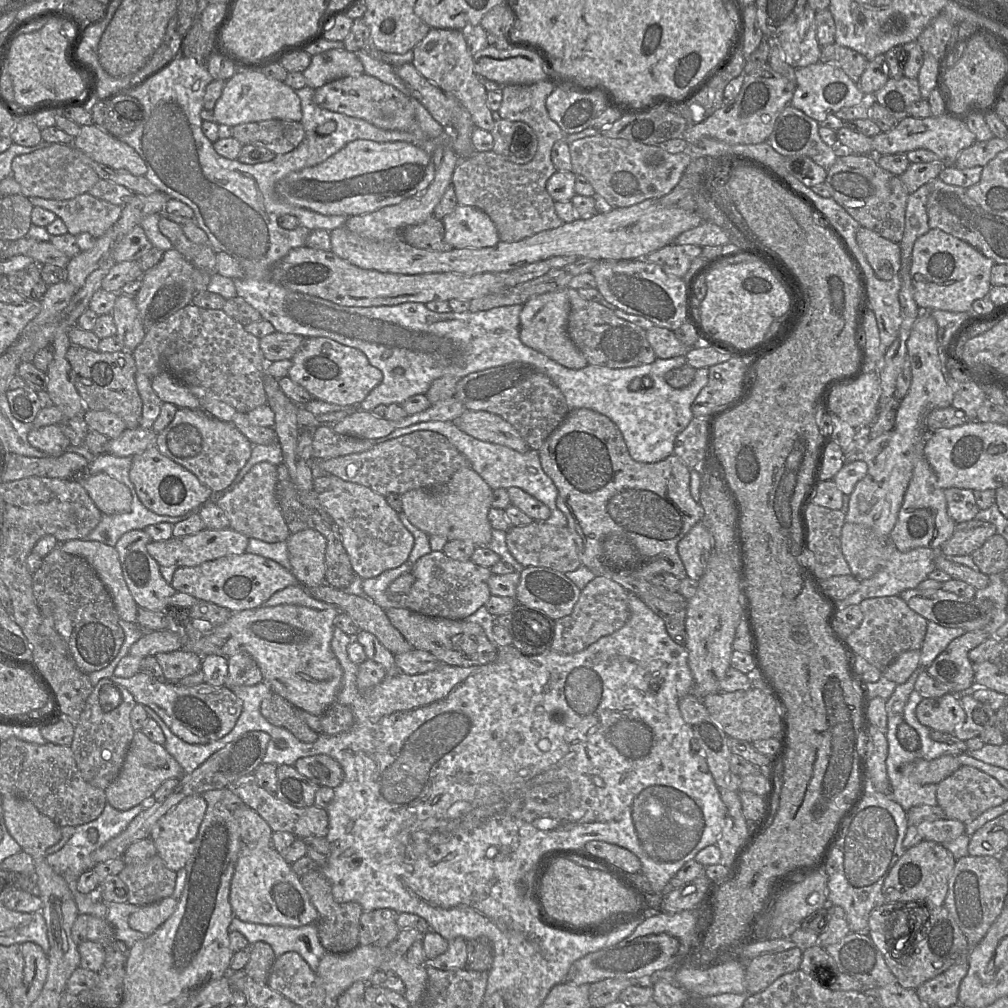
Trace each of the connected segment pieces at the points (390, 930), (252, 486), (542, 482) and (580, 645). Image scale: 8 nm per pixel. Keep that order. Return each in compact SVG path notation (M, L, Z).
M392 909L363 911L360 916L359 945L387 948L399 931L399 913Z
M270 462L254 465L243 479L230 491L216 499L217 506L229 520L229 528L245 535L268 543L283 542L291 534L276 498L278 467Z
M453 421L418 422L404 428L395 429L379 441L382 443L419 430L430 430L445 436L466 457L469 466L484 479L492 490L499 488L507 490L510 487L518 487L549 507L551 515L545 520L547 524L558 527L567 526L567 518L556 504L558 490L550 477L543 471L538 451L530 449L526 453L520 453L507 446L478 440L460 430Z
M595 577L582 589L572 613L555 621L550 649L561 654L575 654L622 628L630 617L627 596L628 591L610 578Z

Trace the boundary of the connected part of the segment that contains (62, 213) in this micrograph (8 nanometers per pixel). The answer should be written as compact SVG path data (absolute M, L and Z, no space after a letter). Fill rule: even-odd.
M83 193L69 200L30 197L34 206L49 210L61 218L68 233L87 232L96 239L111 229L121 216L122 207Z

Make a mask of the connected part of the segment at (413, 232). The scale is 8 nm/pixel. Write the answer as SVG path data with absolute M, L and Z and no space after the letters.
M435 216L422 223L406 227L401 237L408 244L429 251L447 251L451 249L444 241L444 225Z

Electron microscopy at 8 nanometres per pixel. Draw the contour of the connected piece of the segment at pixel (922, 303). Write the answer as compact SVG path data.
M930 229L913 246L910 268L913 297L921 310L972 313L972 303L986 297L990 291L994 264L965 241L940 229Z

